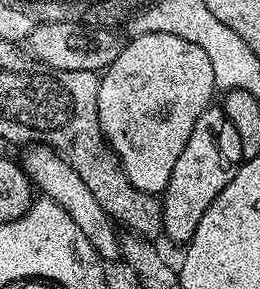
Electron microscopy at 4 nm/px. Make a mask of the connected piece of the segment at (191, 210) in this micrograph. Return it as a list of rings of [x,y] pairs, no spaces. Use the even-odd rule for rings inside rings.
[[[221,107],[205,109],[200,119],[196,119],[196,127],[192,127],[192,135],[188,135],[184,152],[180,154],[180,159],[176,159],[176,167],[172,167],[172,175],[162,197],[162,228],[165,236],[189,243],[200,219],[204,219],[204,211],[208,211],[216,195],[220,195],[220,191],[232,183],[242,162],[240,134],[232,125],[232,119]]]

